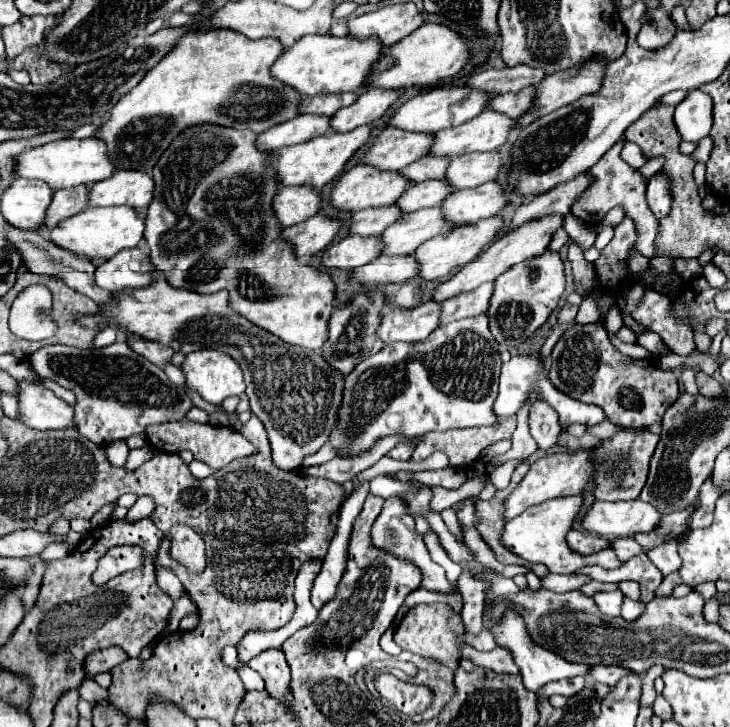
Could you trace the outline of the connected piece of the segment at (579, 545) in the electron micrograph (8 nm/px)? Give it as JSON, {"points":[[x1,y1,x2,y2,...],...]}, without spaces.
{"points":[[571,530,567,534,567,544,571,546,571,550,579,552,579,554,593,554,599,550,605,550,609,546,609,540,589,534,589,532,579,532,579,530]]}

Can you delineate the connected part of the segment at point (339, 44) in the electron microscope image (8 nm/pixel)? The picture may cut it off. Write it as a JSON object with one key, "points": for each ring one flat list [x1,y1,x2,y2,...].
{"points":[[303,36,295,46,285,48,283,54,273,62,271,76,275,76,285,86,291,86,301,98,313,98,319,94,341,94,359,92,363,88,363,78,369,76,373,62,379,58,383,46,377,38,357,40,357,38,335,38,323,36]]}

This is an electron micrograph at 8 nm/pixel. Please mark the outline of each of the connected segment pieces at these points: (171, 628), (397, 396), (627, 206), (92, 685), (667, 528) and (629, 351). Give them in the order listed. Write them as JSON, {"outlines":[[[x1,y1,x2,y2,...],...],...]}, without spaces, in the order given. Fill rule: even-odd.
{"outlines":[[[183,592,183,596,175,602,173,606,173,612,171,612,171,622,167,626,165,632,177,632,177,626,179,626,179,620,187,614,197,614,197,606,193,602,193,598,189,598,187,592]],[[487,314,439,326,431,332,427,342,387,344,381,352,359,362,353,372,345,376,339,422,335,422,335,430,331,430,329,444,335,448,337,456,359,456,361,452,371,450,377,440,391,434,403,434,411,438,433,430,443,432,451,428,491,426,497,422,497,416,493,414,493,402,499,388,499,370,499,348,493,334,489,332]],[[623,138,611,150,607,150,607,154,603,154,603,158,595,166,591,166,589,188,575,200,575,204,571,206,571,212,573,212,573,216,577,216,583,222,601,222,603,216,611,208,621,206,625,210,625,216,629,216,635,223,638,233,635,247,647,258,653,258,655,256,653,240,655,240,655,234,657,234,657,218,653,216,653,212,651,212,651,208,645,200,647,182,637,170,633,170,631,166,627,166,623,162,621,150,623,150]],[[87,676,83,680,83,684,79,684,79,694,81,698,85,698,89,704,107,704,108,703,108,692,105,688,101,688,91,676]],[[685,510,671,512,671,514,663,516,663,526,659,526,659,530,651,530,651,534,637,534,637,542,647,552,671,538,679,538,689,530,687,520,689,520,689,516,685,516]],[[609,336,609,340,611,340,611,344,621,352,621,354,625,354,625,356,629,356,629,358,653,358,653,354,651,352,647,352,641,344,625,344,625,342,619,342,619,338,617,336]]]}

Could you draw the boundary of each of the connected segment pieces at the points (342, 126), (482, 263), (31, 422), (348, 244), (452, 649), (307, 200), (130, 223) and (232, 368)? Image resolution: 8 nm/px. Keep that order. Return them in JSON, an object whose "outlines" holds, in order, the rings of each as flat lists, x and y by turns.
{"outlines":[[[369,88,365,90,351,106,339,108,329,124,333,132,351,132,357,126,363,124,371,124,373,120,381,118,385,114,385,110,389,110,389,106,395,104,395,100,403,94,403,90,377,90,377,88]],[[555,214,555,216,545,216,545,218,539,218,539,220,533,220,533,222,527,222,523,224,521,228,513,230,511,234,505,234,501,236,493,246,489,246,483,254,479,254,477,260,469,262,467,266,463,266,455,276,451,276,447,282,439,284,433,298,437,304,441,304,443,300,447,298,453,298,461,292,469,292,469,290,475,290,477,286,481,286,483,282,493,282,497,276,501,276,503,272,507,272,511,266,527,260,527,258,533,258,533,256,539,256,543,254,543,250,547,250,553,234,557,228,561,228,563,224,563,216]],[[21,380,17,384,19,420,37,430,57,430,75,426,73,408,39,382]],[[347,236,341,242,327,248,321,258,321,264,327,268,341,268,353,270,377,258,381,252,379,238,365,238,365,236]],[[419,604,411,608,401,620,399,628,395,630,395,642,403,650,419,654,425,660,443,664,455,672,461,660,461,646,465,644,463,622,447,604]],[[285,186,275,194,273,210,281,228,295,226,319,212,321,196,307,186]],[[111,206,111,208,87,208,81,210,79,214,65,218,63,222,59,222,51,234,49,240,63,248,69,250,77,256,85,256,89,260,107,260,111,256,115,256,117,252,125,250,125,248,137,248,141,242,141,234,145,230,143,220,135,214,133,208,129,206]],[[199,350,187,354,183,372,187,386,211,404,221,404,225,398,245,392,239,364,219,350]]]}

